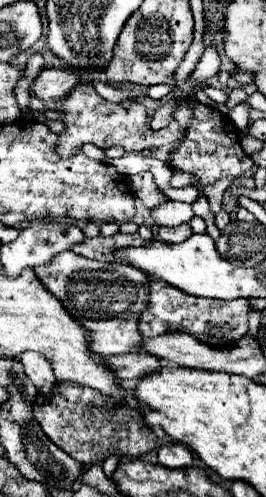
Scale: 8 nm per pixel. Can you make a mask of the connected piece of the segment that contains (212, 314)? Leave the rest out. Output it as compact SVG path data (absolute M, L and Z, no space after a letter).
M148 275L148 285L150 285L150 299L146 309L138 317L138 331L142 333L142 337L156 337L170 331L178 331L178 333L188 333L212 347L226 347L242 339L248 331L250 303L244 299L216 301L216 299L192 297L188 293L180 293L180 289L152 275Z

